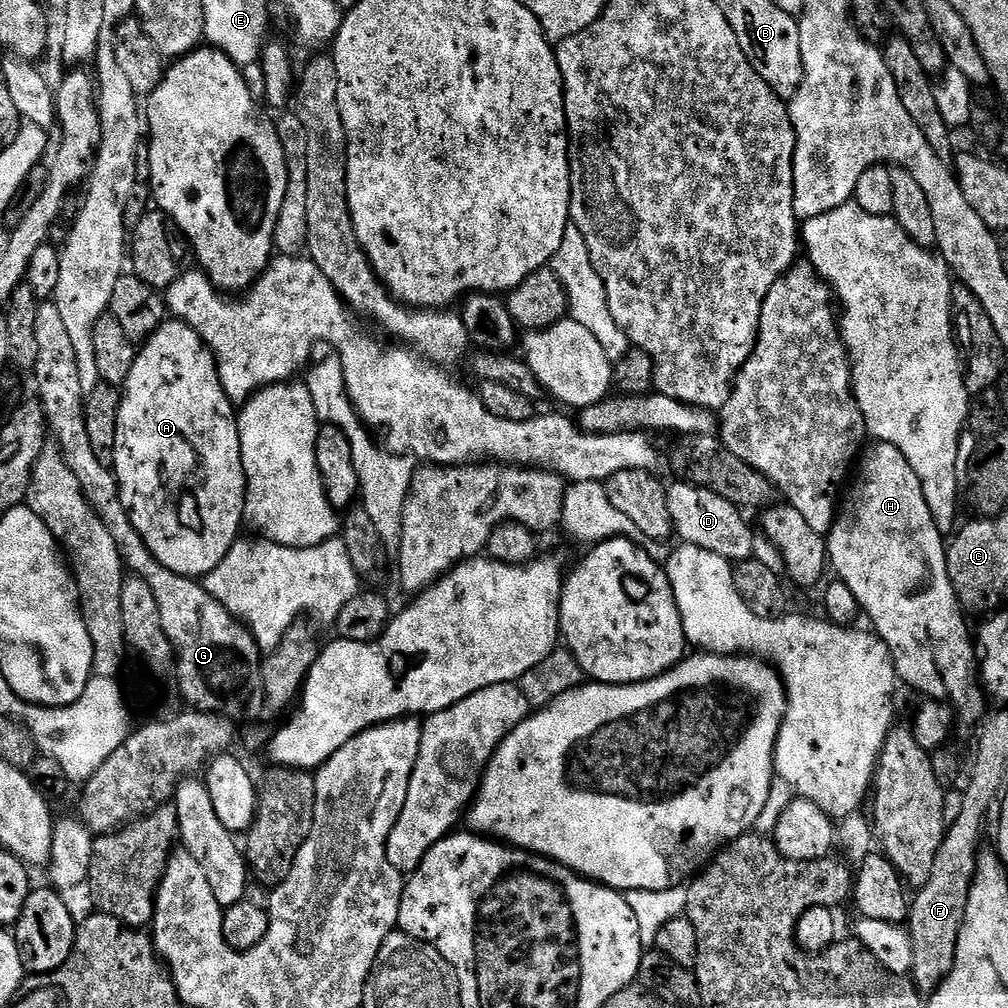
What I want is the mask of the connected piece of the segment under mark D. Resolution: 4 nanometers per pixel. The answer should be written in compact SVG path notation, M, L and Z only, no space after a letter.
M687 482L679 483L667 489L675 535L680 535L679 539L685 544L702 546L702 550L710 550L730 562L753 559L758 536L744 521L745 513L710 490Z

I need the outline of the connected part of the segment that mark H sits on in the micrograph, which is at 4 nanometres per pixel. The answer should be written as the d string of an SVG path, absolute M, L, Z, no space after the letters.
M879 442L871 446L872 449L869 447L859 457L851 481L852 489L851 484L847 489L848 501L845 504L843 501L836 521L828 531L827 559L833 569L836 567L838 579L854 590L861 613L866 620L868 616L875 635L890 650L897 677L903 683L905 680L914 691L921 692L921 697L947 702L959 727L961 724L964 728L975 729L985 719L986 696L978 683L978 652L973 637L972 640L968 637L965 613L950 582L945 533L938 530L934 514L930 514L930 506L924 497L922 482L918 474L914 474L914 466L906 462L902 450Z

